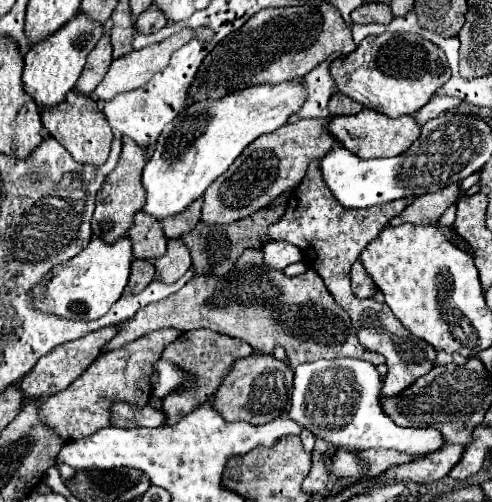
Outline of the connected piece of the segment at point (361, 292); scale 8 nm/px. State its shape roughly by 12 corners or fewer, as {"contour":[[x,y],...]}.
{"contour":[[354,262],[352,292],[358,298],[372,298],[376,286],[368,280],[360,262]]}

